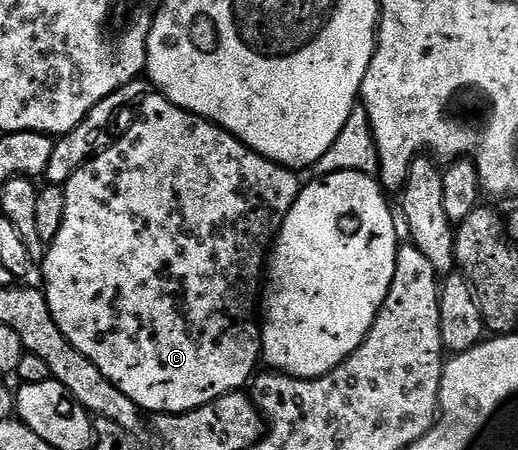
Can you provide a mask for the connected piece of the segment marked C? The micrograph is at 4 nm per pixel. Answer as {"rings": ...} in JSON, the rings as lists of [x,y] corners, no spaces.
{"rings":[[[150,92],[142,98],[140,102],[142,111],[138,114],[138,119],[131,124],[126,130],[126,135],[123,138],[115,137],[109,147],[99,151],[89,161],[83,163],[80,169],[67,180],[64,187],[66,199],[64,200],[64,224],[60,224],[60,232],[56,232],[56,240],[49,243],[45,247],[44,257],[40,263],[42,269],[42,278],[46,281],[44,285],[44,293],[46,303],[52,312],[52,316],[56,320],[56,324],[60,328],[60,332],[64,332],[64,336],[72,344],[72,348],[76,348],[76,352],[80,352],[92,364],[96,364],[96,368],[100,368],[100,372],[104,372],[104,376],[116,388],[120,388],[120,392],[124,392],[124,396],[128,396],[128,400],[132,400],[138,405],[139,410],[149,412],[154,410],[155,415],[160,414],[184,414],[190,410],[196,410],[201,406],[208,405],[210,402],[216,401],[218,398],[226,394],[234,394],[243,389],[255,377],[256,371],[260,366],[262,358],[262,328],[259,319],[256,317],[256,311],[260,306],[260,291],[264,286],[264,267],[268,262],[268,255],[274,245],[274,239],[278,237],[280,228],[284,224],[284,220],[288,216],[288,212],[292,208],[292,204],[298,198],[300,189],[299,175],[295,171],[290,170],[286,166],[276,164],[272,160],[268,160],[264,156],[260,156],[254,150],[249,150],[236,136],[232,136],[226,130],[221,130],[214,122],[210,122],[207,118],[202,118],[199,114],[190,114],[184,108],[180,108],[176,104],[172,104],[168,99],[157,92]]]}

